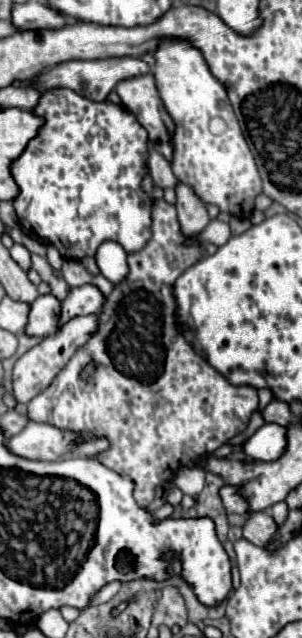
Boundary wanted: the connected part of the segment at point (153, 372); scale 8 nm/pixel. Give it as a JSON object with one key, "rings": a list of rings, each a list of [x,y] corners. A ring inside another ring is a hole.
{"rings":[[[164,199],[154,201],[152,237],[142,251],[128,255],[130,273],[114,287],[112,295],[106,297],[106,303],[98,313],[100,329],[92,335],[84,349],[76,351],[56,379],[28,403],[28,417],[32,421],[72,429],[82,435],[108,437],[112,443],[110,449],[96,455],[96,459],[100,459],[108,469],[134,479],[134,497],[142,507],[148,507],[154,501],[154,489],[158,485],[168,485],[178,467],[200,465],[204,457],[224,445],[230,437],[242,433],[248,427],[250,415],[258,411],[258,391],[254,387],[230,385],[216,369],[208,365],[206,359],[194,353],[190,343],[186,343],[186,339],[180,335],[174,315],[176,301],[172,295],[172,285],[190,263],[200,259],[198,245],[184,247],[182,243],[184,235],[178,229],[176,207]],[[88,361],[96,363],[96,373],[88,379],[80,379],[80,371]]]}

